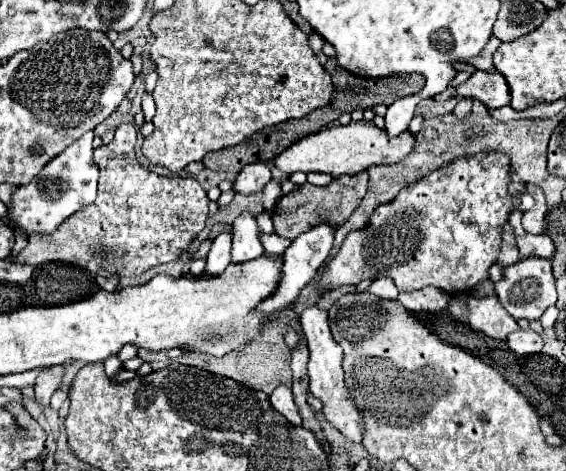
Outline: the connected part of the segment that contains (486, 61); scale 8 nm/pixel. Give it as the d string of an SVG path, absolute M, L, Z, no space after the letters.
M492 37L490 41L488 41L488 45L482 49L482 53L478 55L478 57L474 57L470 63L474 65L474 67L478 67L478 69L486 69L486 71L494 71L494 65L492 65L492 55L494 55L494 49L500 45L500 41L496 39L496 37Z

